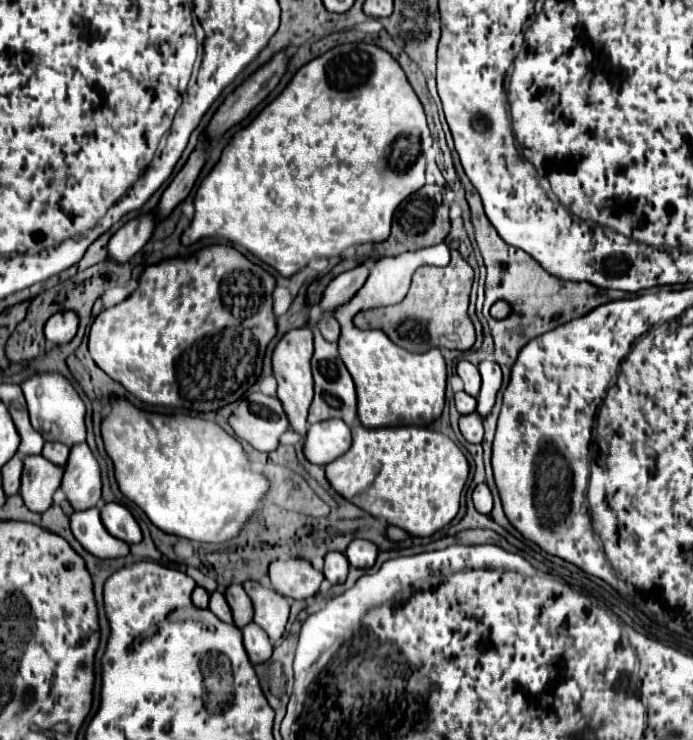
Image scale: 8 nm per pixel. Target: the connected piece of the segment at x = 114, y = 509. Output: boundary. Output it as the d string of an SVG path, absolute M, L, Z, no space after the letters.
M108 502L100 508L100 516L102 516L106 530L114 538L124 540L128 544L136 544L142 540L142 532L140 532L138 522L134 520L134 516L124 506L120 506L116 502Z

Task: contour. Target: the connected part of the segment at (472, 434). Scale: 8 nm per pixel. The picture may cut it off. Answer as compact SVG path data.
M472 412L472 414L466 414L466 416L460 416L460 432L462 436L472 442L472 444L478 444L482 442L482 436L484 436L484 426L482 426L482 418Z

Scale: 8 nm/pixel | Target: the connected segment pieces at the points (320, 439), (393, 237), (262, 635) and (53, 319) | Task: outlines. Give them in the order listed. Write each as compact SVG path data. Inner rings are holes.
M324 420L310 424L304 444L304 454L312 464L330 464L348 452L352 444L352 430L344 420Z
M426 184L414 196L404 200L402 206L398 206L396 220L392 222L392 234L390 234L392 256L398 256L398 254L408 252L408 250L418 250L418 248L440 244L440 242L444 242L448 232L450 232L450 218L448 218L448 204L444 200L442 186ZM412 204L416 208L410 208Z
M254 622L246 624L242 628L242 636L244 636L244 648L246 648L252 664L260 664L270 658L274 646L272 646L268 634L258 624L254 624Z
M58 312L56 316L50 316L44 334L50 344L68 344L78 330L78 316L76 312Z

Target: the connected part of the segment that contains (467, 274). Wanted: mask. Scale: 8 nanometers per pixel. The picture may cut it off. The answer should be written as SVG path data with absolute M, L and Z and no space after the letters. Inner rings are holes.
M452 250L452 260L444 268L424 266L418 268L412 286L406 298L394 306L362 310L354 316L354 326L360 330L378 328L382 330L394 344L406 348L408 352L428 352L430 348L456 348L456 350L470 350L476 336L474 326L468 316L468 296L472 288L474 270L470 264ZM456 326L456 328L454 328Z

